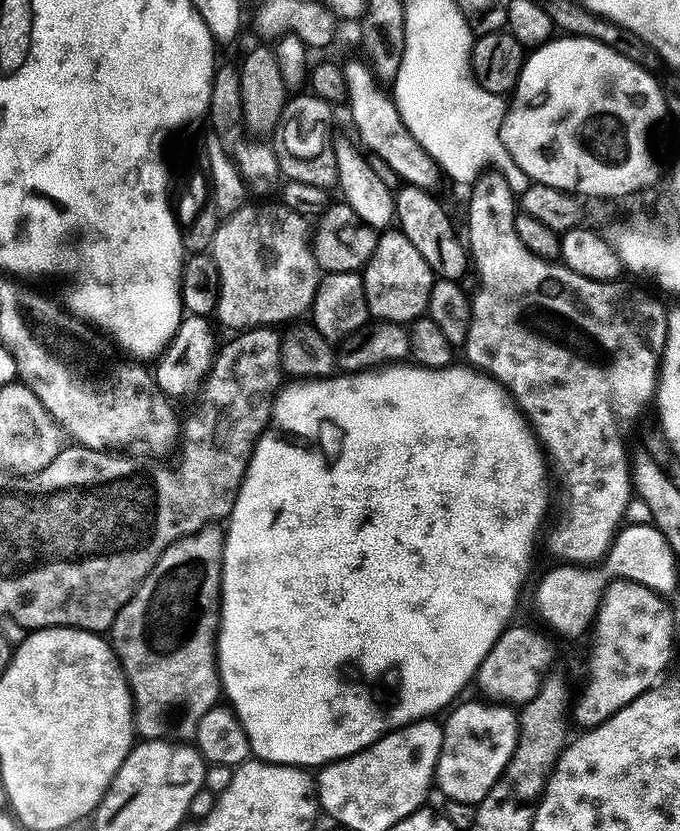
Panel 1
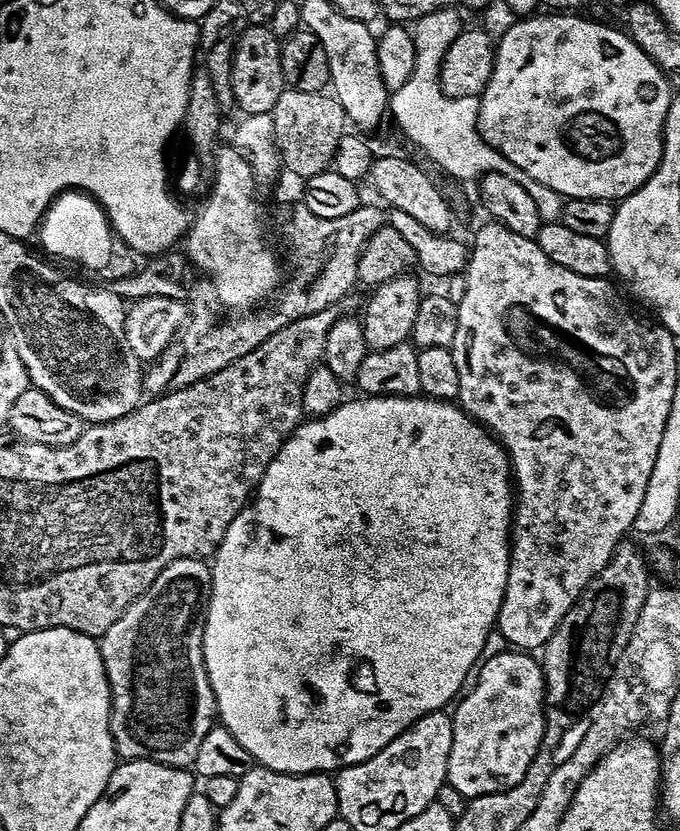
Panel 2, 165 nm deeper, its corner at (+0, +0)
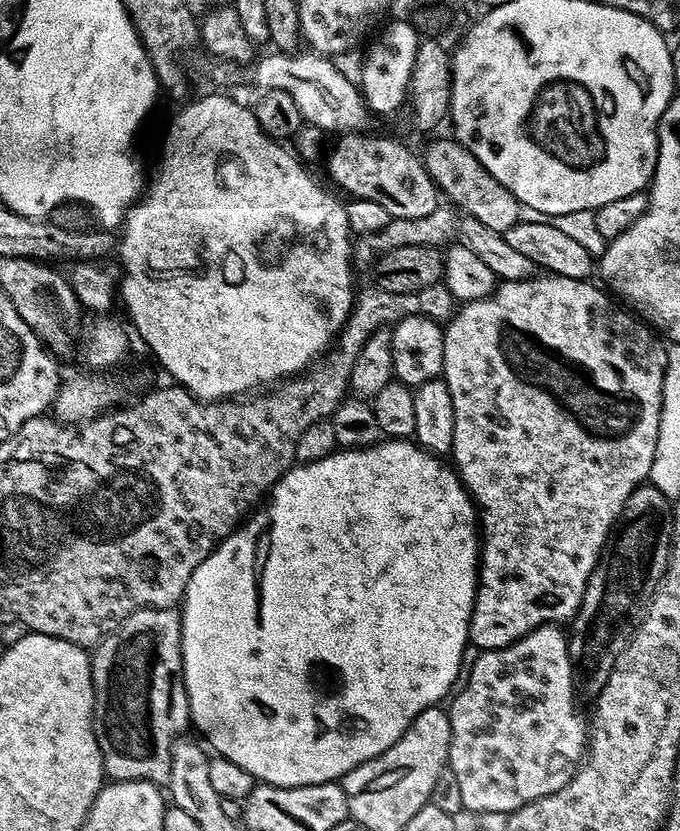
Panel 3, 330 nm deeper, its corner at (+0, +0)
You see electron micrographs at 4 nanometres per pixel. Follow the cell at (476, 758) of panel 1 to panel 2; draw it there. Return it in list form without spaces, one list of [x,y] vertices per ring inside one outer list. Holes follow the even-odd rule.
[[[524,650],[504,651],[508,652],[489,655],[479,665],[471,681],[472,689],[470,684],[450,712],[454,738],[450,742],[446,783],[454,786],[458,794],[469,798],[518,786],[526,770],[530,770],[530,762],[534,762],[544,737],[544,670],[541,661]]]

